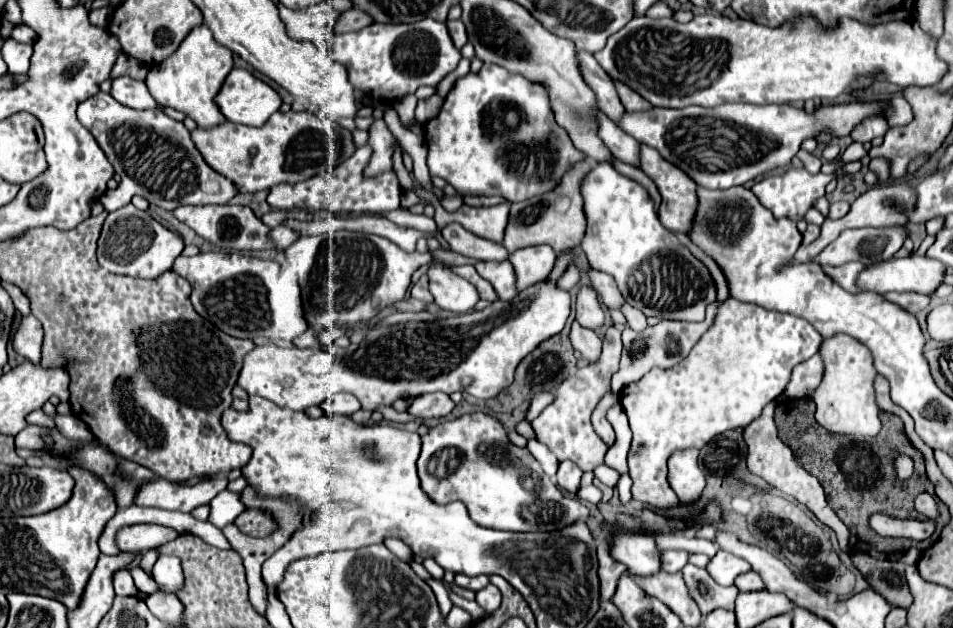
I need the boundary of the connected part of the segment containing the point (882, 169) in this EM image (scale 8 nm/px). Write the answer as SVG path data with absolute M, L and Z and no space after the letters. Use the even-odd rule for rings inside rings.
M871 159L871 163L869 163L869 169L877 175L877 183L885 183L887 181L887 177L889 177L889 165L887 165L887 161L885 159Z

